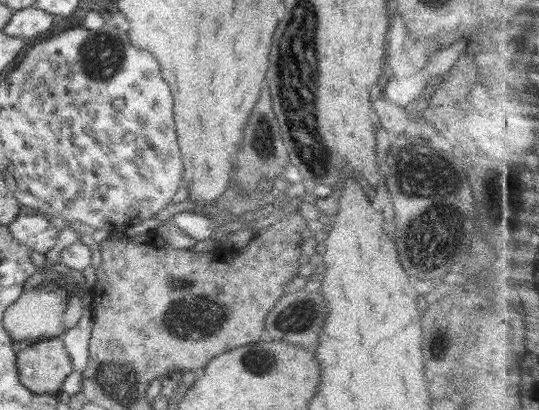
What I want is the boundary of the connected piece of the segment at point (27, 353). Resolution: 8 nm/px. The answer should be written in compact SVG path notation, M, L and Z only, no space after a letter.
M58 337L25 344L16 355L20 382L36 394L56 394L61 390L64 379L73 371L70 355L67 353L62 339Z

